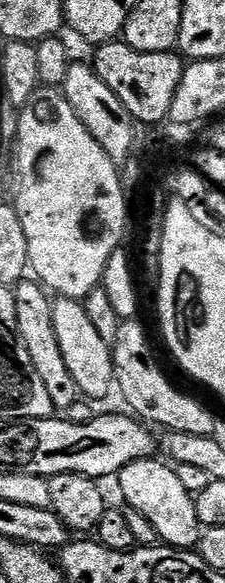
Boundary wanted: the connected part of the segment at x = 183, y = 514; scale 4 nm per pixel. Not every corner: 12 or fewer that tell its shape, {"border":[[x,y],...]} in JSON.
{"border":[[160,458],[121,470],[121,495],[162,544],[201,542],[197,501]]}

